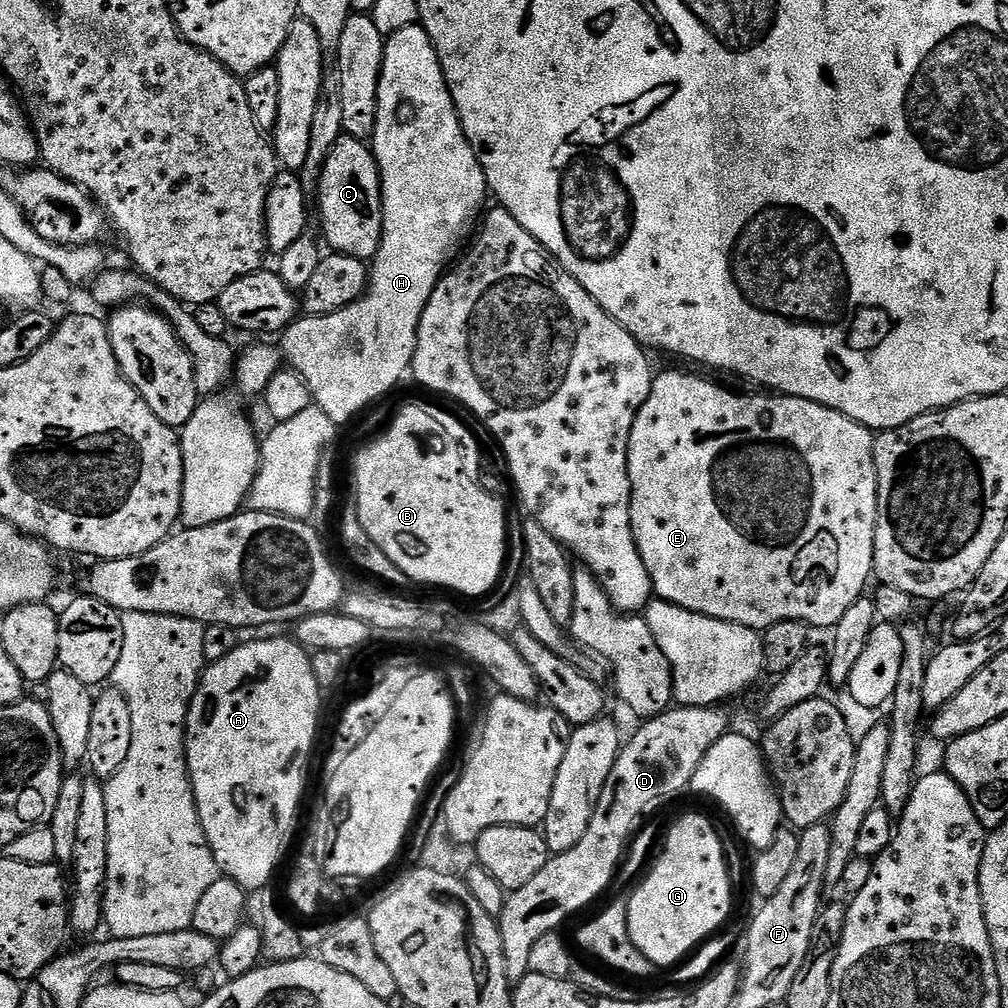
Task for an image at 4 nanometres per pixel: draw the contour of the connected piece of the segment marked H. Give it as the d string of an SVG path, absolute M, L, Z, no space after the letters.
M419 23L398 30L384 41L384 65L378 82L378 114L370 147L380 167L384 229L378 254L370 262L368 287L354 303L334 314L301 315L279 337L283 363L303 377L310 386L315 407L321 408L338 426L344 426L367 404L382 399L404 375L409 375L426 302L430 302L430 294L434 294L440 277L461 255L485 211L484 199L490 196L486 174L462 130L430 34L426 34Z

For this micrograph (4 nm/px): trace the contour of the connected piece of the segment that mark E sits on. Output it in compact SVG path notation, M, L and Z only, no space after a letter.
M664 372L655 377L652 382L652 389L642 402L642 410L634 418L634 426L630 430L630 446L628 447L628 473L630 474L630 486L632 487L632 505L630 506L630 522L632 523L632 533L634 542L638 546L638 554L642 554L642 562L646 562L646 570L652 579L652 591L659 599L670 602L679 608L685 608L691 612L697 612L710 618L718 618L726 622L734 622L738 626L763 630L774 626L783 620L800 620L803 624L816 628L835 629L837 622L854 606L854 602L859 596L865 595L868 579L873 579L874 573L872 563L874 562L874 534L876 533L876 511L878 510L878 478L876 477L876 467L874 466L874 439L873 429L862 426L857 420L846 418L833 408L822 406L818 402L810 402L806 398L797 396L786 396L783 394L764 394L768 396L739 396L736 392L731 392L728 388L719 388L716 384L711 384L708 380L703 380L700 376L691 376L688 372Z

